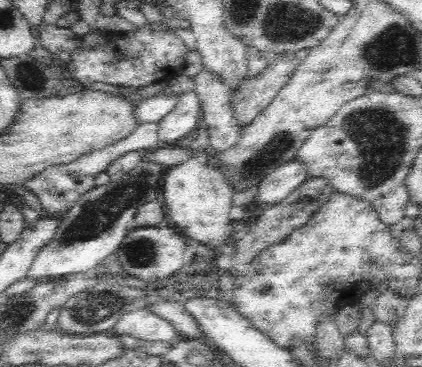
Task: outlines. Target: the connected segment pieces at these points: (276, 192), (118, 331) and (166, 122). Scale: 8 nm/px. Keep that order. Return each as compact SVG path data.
M293 159L268 172L257 184L258 195L254 200L254 208L274 206L284 200L295 188L307 180L307 166Z
M148 308L125 312L116 321L114 328L109 333L113 336L132 336L144 341L162 341L168 344L174 344L180 340L172 325Z
M197 91L180 94L175 107L158 123L159 144L152 150L177 146L182 139L191 138L198 128L198 118L201 118L201 106Z

